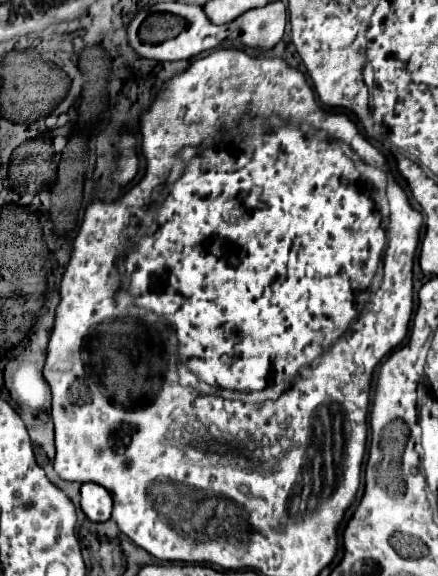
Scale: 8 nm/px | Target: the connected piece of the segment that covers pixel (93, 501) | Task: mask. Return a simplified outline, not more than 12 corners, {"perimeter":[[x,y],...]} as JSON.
{"perimeter":[[95,483],[81,485],[81,507],[91,521],[111,519],[113,499]]}

